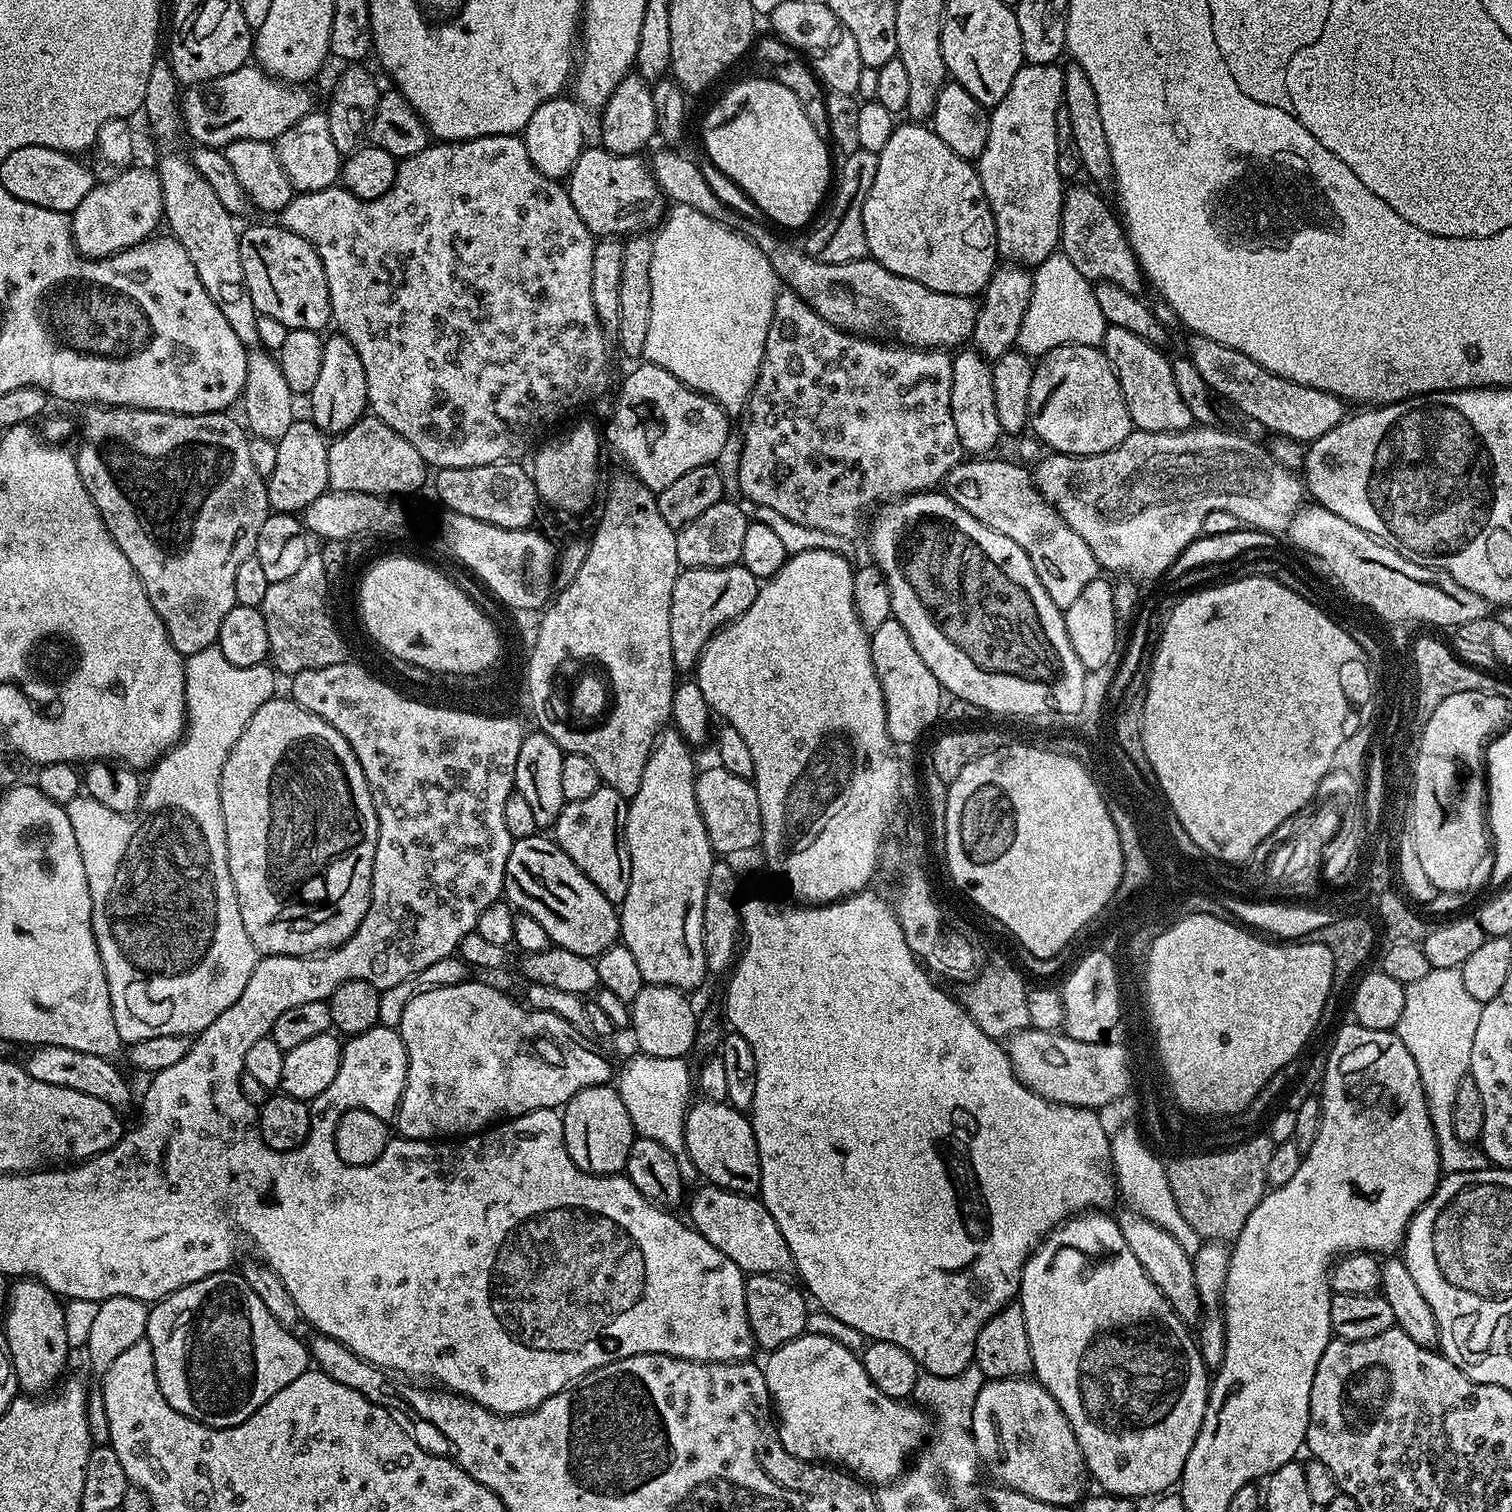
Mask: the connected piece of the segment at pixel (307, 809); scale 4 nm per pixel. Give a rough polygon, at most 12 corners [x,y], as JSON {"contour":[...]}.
{"contour":[[291,698],[220,779],[257,953],[349,940],[378,818],[350,742]]}

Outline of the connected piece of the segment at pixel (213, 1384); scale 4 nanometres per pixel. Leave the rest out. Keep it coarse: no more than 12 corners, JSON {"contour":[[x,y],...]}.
{"contour":[[239,1271],[155,1301],[162,1398],[233,1428],[309,1371]]}

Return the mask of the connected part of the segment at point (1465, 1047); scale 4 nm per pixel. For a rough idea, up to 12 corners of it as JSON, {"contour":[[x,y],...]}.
{"contour":[[1458,968],[1404,985],[1394,1031],[1428,1100],[1469,1075],[1482,1007]]}

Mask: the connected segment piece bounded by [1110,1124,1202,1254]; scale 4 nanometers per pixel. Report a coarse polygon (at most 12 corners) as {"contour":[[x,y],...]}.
{"contour":[[1132,1124],[1111,1133],[1123,1203],[1188,1253],[1200,1235],[1182,1218],[1165,1161]]}

